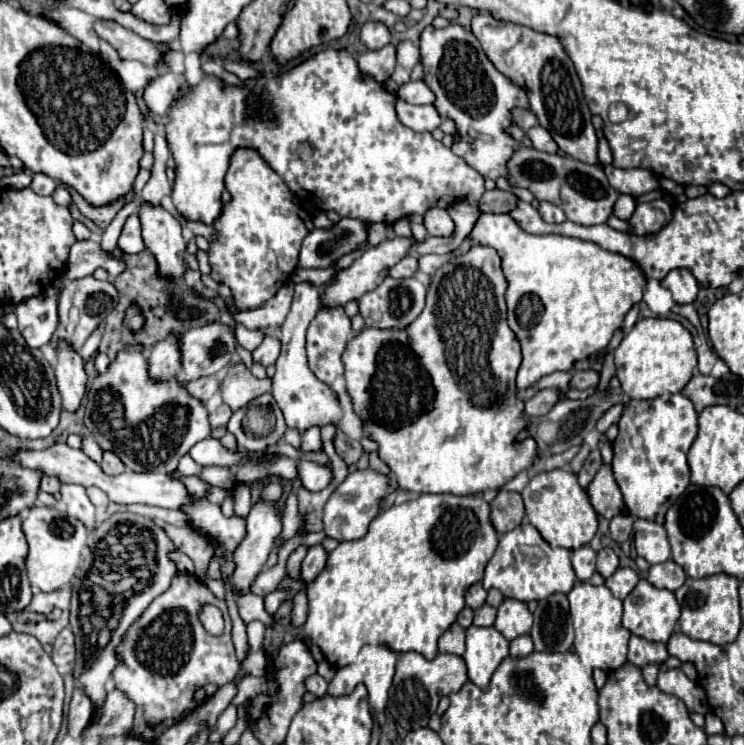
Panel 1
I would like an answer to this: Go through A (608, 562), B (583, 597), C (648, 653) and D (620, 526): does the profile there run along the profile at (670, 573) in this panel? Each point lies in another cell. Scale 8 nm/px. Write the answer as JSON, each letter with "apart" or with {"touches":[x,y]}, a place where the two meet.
{"A":"apart","B":"apart","C":"apart","D":"apart"}

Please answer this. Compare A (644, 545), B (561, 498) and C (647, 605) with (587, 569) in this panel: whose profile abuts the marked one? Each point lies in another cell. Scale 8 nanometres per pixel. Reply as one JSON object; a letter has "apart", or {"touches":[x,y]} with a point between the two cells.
{"A":"apart","B":{"touches":[579,547]},"C":"apart"}

